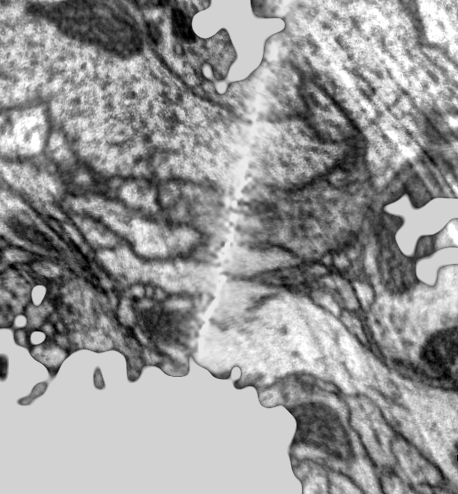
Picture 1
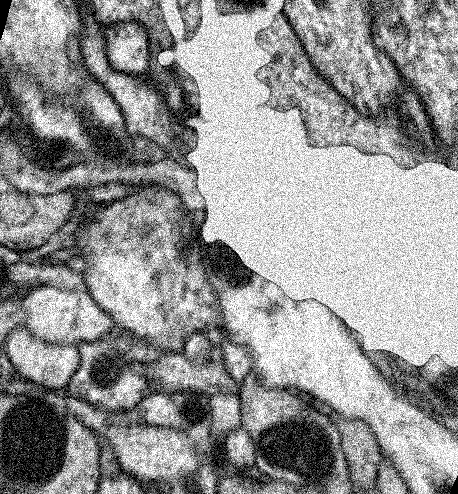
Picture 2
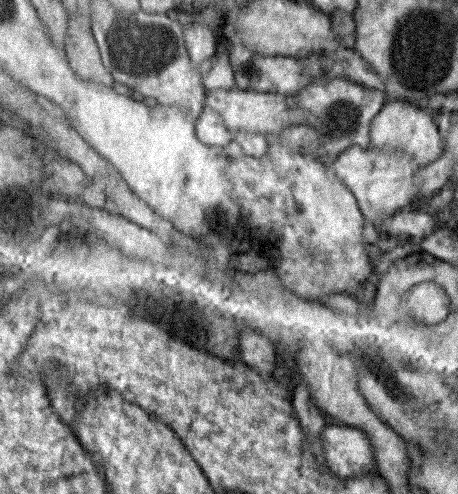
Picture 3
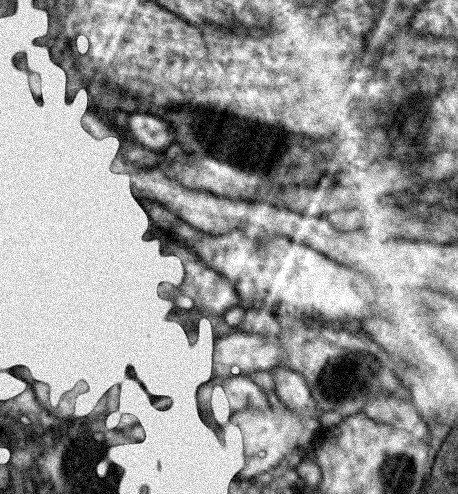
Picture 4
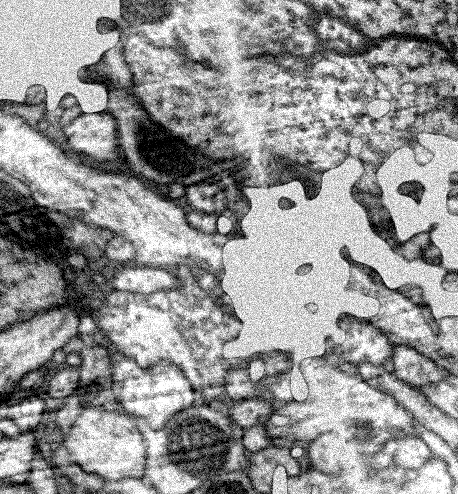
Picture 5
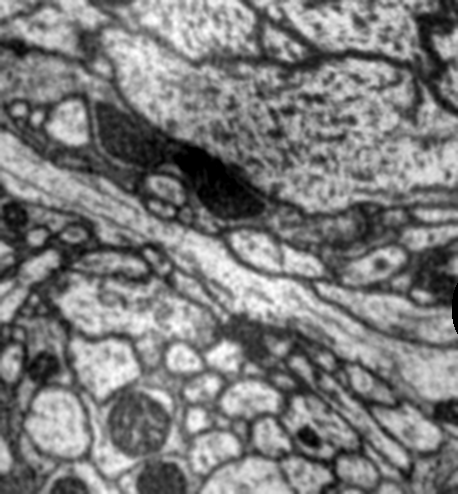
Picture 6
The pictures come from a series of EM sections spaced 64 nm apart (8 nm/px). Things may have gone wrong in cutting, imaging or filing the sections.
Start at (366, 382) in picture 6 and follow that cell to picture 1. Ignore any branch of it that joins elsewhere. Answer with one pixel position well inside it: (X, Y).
(368, 421)

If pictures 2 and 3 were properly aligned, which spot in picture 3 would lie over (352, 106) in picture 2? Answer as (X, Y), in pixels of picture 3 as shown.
(122, 392)

